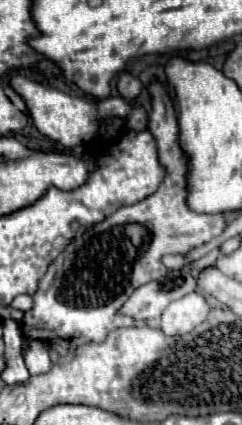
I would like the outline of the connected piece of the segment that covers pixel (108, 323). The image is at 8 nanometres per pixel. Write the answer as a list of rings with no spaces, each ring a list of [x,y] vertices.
[[[153,83],[151,85],[151,95],[153,95],[153,113],[149,117],[149,131],[157,141],[157,155],[159,155],[159,163],[165,169],[165,177],[159,185],[159,189],[145,197],[143,201],[129,205],[129,207],[121,207],[119,211],[115,211],[111,217],[107,217],[105,221],[89,227],[79,239],[71,241],[67,245],[67,249],[55,257],[47,269],[47,273],[39,279],[37,291],[33,293],[33,307],[29,311],[25,311],[23,319],[19,321],[19,327],[23,331],[25,337],[29,339],[39,339],[39,341],[47,341],[47,343],[55,343],[63,349],[75,349],[79,345],[85,343],[103,343],[105,337],[119,327],[139,327],[139,325],[147,325],[145,321],[135,321],[135,319],[125,319],[125,315],[117,315],[117,311],[121,309],[121,303],[125,303],[125,299],[141,285],[159,279],[167,273],[167,267],[161,263],[161,257],[167,253],[187,253],[203,243],[209,243],[213,237],[221,235],[221,231],[225,229],[225,217],[223,215],[201,215],[195,213],[187,207],[185,199],[187,199],[187,159],[179,147],[179,127],[177,127],[177,117],[175,117],[175,109],[171,99],[167,97],[167,91],[159,85]]]

